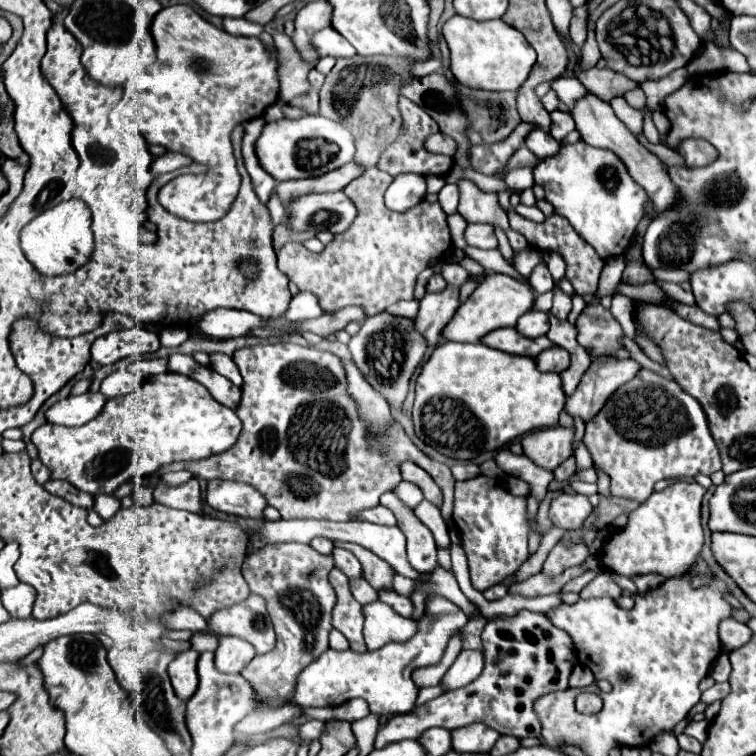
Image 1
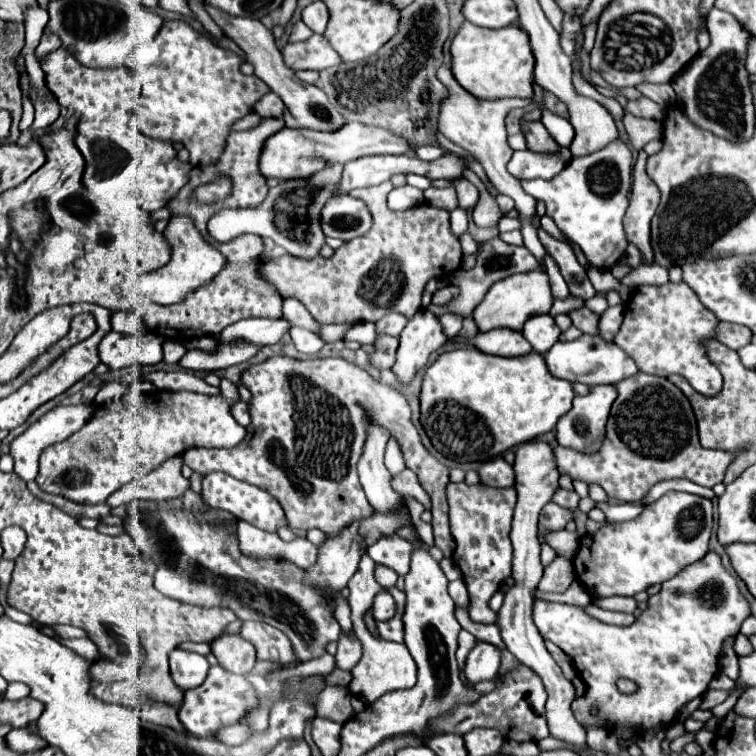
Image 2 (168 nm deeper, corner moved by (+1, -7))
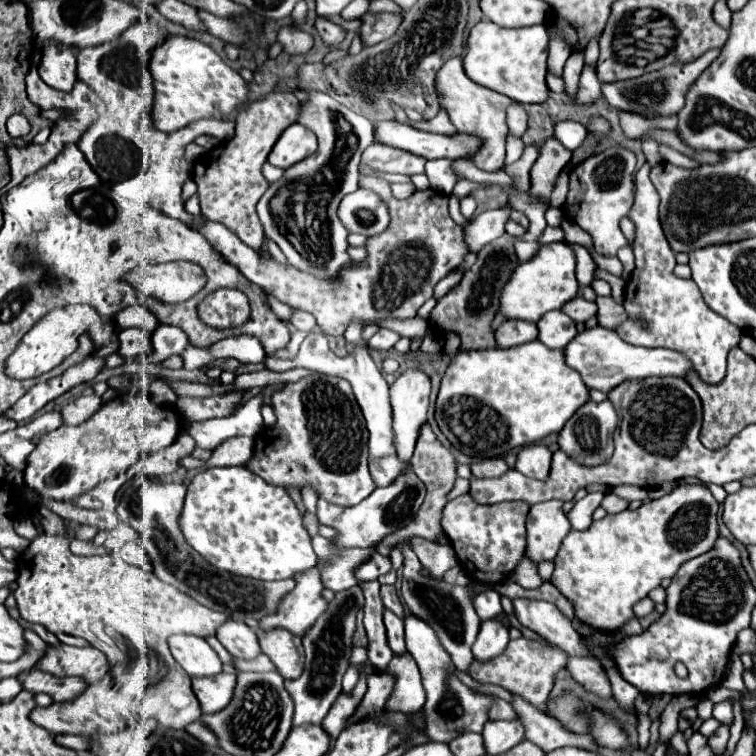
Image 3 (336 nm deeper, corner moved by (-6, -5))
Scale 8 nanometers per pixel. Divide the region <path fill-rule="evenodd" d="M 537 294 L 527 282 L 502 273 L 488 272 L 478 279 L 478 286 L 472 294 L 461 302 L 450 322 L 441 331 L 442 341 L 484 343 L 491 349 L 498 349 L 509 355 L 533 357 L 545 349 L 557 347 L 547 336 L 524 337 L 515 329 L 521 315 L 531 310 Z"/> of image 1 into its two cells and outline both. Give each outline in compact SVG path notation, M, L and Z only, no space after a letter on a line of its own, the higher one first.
M488 272L478 279L478 286L472 294L461 302L450 322L441 331L442 341L481 343L482 338L502 327L513 327L521 315L531 310L537 294L527 282L502 273Z
M513 327L495 329L495 331L487 333L481 342L487 345L487 347L491 347L491 349L498 349L498 351L509 353L509 355L533 358L536 358L545 349L557 347L557 344L550 341L547 336L524 337Z

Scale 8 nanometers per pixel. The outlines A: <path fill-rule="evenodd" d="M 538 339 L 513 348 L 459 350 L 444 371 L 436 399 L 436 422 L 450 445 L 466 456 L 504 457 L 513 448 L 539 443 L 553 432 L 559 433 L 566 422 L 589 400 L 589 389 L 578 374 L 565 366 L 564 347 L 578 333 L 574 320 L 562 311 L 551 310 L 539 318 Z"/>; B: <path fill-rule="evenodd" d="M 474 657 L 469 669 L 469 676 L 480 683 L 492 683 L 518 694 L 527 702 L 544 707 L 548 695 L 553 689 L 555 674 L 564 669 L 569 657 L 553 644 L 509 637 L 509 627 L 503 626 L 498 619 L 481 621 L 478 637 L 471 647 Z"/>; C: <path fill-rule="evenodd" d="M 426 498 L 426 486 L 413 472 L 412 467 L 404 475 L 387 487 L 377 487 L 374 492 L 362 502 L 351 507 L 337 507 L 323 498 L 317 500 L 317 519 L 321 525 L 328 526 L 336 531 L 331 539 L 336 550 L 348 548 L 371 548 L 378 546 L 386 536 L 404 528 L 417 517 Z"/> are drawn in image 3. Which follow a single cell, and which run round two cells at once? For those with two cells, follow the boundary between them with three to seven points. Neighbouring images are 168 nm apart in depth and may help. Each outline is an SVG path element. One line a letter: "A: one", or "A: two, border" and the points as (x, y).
A: two, border (537, 339), (552, 349), (562, 350)
B: two, border (511, 639), (503, 652), (488, 661), (480, 662), (476, 659), (474, 660)
C: one

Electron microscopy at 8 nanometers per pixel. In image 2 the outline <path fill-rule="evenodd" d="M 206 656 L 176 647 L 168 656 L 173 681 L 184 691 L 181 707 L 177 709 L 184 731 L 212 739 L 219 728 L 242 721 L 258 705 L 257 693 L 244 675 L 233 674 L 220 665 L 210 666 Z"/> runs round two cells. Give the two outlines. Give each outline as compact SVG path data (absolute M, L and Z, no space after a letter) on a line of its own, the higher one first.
M176 647L168 656L170 674L182 691L203 684L210 670L206 656Z
M212 665L203 684L184 691L181 707L177 711L184 731L204 739L212 739L219 728L240 723L244 715L248 715L256 705L257 693L244 675L233 674L220 665Z

